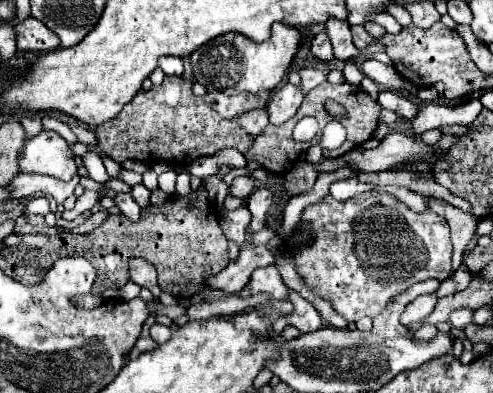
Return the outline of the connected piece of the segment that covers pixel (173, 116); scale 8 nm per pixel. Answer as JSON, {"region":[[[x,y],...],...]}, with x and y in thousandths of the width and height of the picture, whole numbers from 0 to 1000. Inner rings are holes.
{"region":[[[337,193],[325,219],[308,219],[300,234],[284,229],[231,305],[195,326],[199,382],[239,417],[268,402],[312,402],[284,412],[345,407],[349,417],[389,417],[406,397],[434,397],[458,377],[503,387],[515,346],[491,336],[479,305],[446,300],[410,249],[389,239],[389,214],[394,204],[369,204],[369,193]]]}

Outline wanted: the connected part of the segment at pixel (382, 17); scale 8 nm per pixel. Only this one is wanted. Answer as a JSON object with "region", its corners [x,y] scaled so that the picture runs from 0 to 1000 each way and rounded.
{"region":[[[783,31],[755,36],[744,46],[744,53],[773,64],[791,87],[807,87],[815,76],[815,66],[803,56],[799,43]]]}

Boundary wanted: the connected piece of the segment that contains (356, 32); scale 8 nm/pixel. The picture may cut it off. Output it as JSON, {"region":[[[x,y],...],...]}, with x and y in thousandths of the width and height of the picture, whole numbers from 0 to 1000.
{"region":[[[714,66],[714,92],[718,92],[718,117],[726,127],[738,127],[759,97],[738,76],[738,66]]]}

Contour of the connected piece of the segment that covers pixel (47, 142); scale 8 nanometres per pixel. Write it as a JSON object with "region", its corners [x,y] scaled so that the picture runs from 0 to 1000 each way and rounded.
{"region":[[[85,331],[49,366],[49,392],[37,397],[37,422],[49,438],[97,443],[130,463],[158,448],[150,387],[122,341],[97,331]]]}

